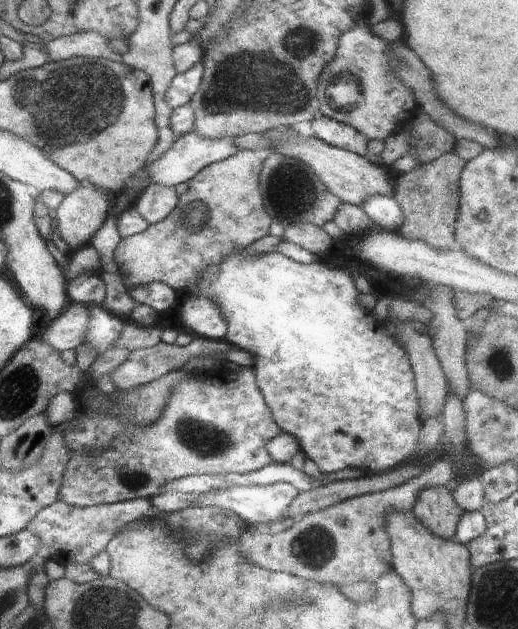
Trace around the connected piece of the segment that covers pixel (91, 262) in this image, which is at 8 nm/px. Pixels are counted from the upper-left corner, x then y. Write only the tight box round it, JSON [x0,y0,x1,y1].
[45,240,99,278]

